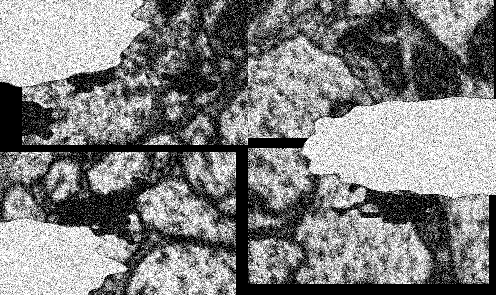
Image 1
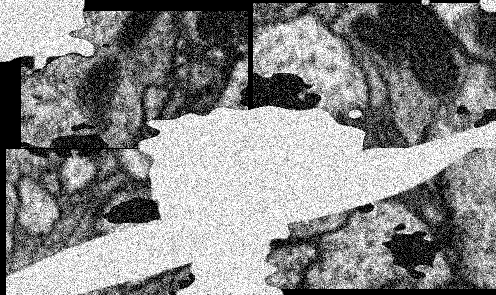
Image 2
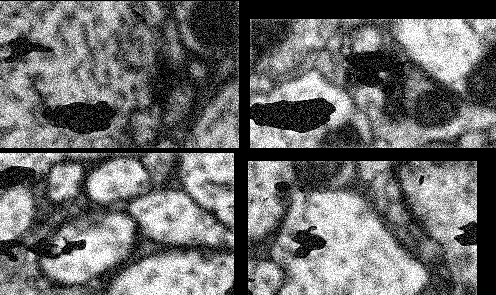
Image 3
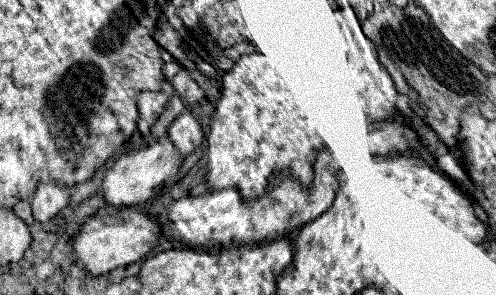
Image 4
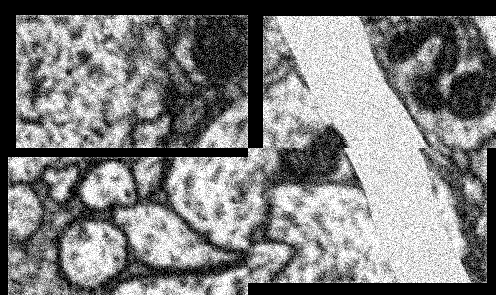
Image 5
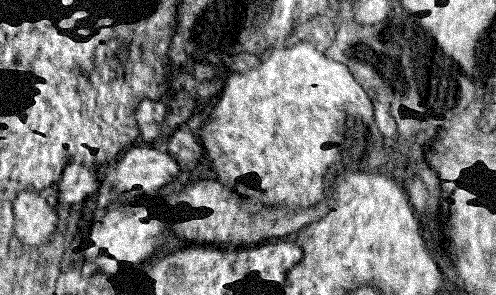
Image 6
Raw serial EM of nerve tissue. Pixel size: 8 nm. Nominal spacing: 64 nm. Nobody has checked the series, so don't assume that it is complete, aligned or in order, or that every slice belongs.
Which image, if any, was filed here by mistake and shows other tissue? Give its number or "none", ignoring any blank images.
none

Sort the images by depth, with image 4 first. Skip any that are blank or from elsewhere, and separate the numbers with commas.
4, 2, 6, 1, 3, 5

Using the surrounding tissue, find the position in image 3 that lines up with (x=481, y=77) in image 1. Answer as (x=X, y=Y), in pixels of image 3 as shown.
(x=482, y=105)

